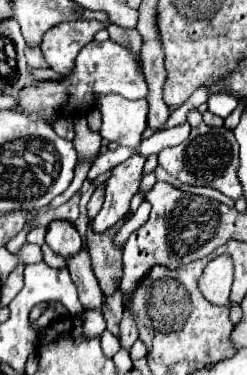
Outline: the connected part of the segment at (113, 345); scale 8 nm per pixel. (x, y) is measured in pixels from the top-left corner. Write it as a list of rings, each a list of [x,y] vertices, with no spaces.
[[[110,330],[102,332],[102,350],[104,350],[106,358],[112,358],[120,350],[120,342],[118,342],[118,338]]]

